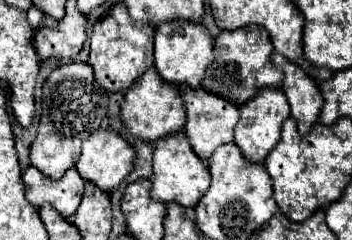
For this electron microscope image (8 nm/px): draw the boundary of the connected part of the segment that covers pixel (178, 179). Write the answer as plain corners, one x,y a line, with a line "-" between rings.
182,130
174,134
174,138
160,138
154,146
154,174
152,174
152,198
156,202
176,202
184,208
194,208
200,196
210,186
210,172
202,158
194,158
194,150
190,150
190,142
186,142
186,134

